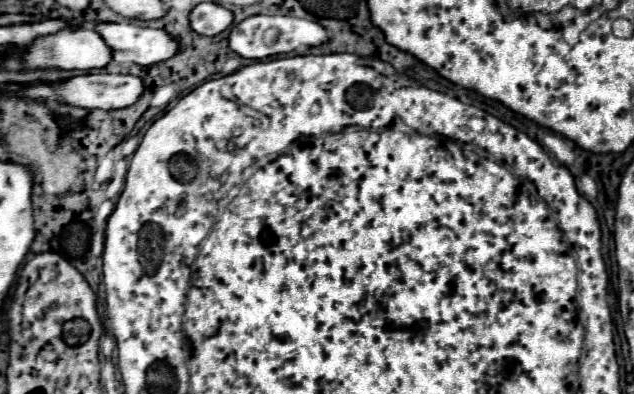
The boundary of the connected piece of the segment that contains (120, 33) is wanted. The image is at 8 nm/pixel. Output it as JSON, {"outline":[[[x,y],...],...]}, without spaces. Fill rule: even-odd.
{"outline":[[[129,22],[119,24],[97,24],[95,30],[113,48],[113,60],[133,62],[139,66],[159,64],[159,60],[169,60],[179,52],[179,40],[175,40],[165,30],[141,28]]]}

